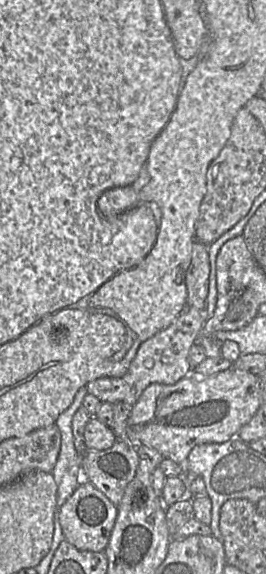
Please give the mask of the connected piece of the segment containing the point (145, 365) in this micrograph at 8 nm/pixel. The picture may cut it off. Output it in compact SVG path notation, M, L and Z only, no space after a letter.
M186 307L168 327L141 343L124 376L96 379L86 385L88 394L97 397L101 402L111 404L124 402L134 405L150 384L175 384L191 373L193 367L188 359L189 351L192 345L198 342L200 331L208 318L205 309Z

